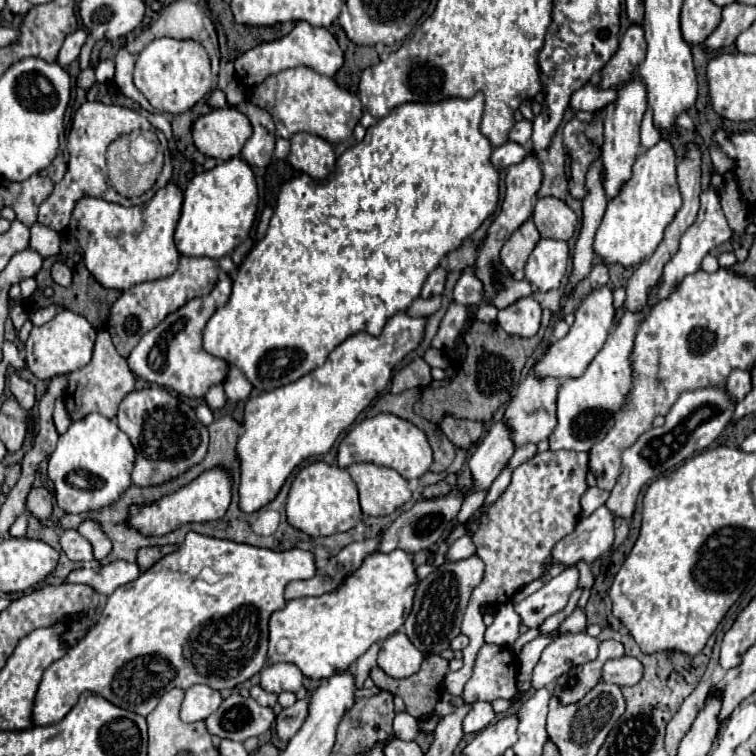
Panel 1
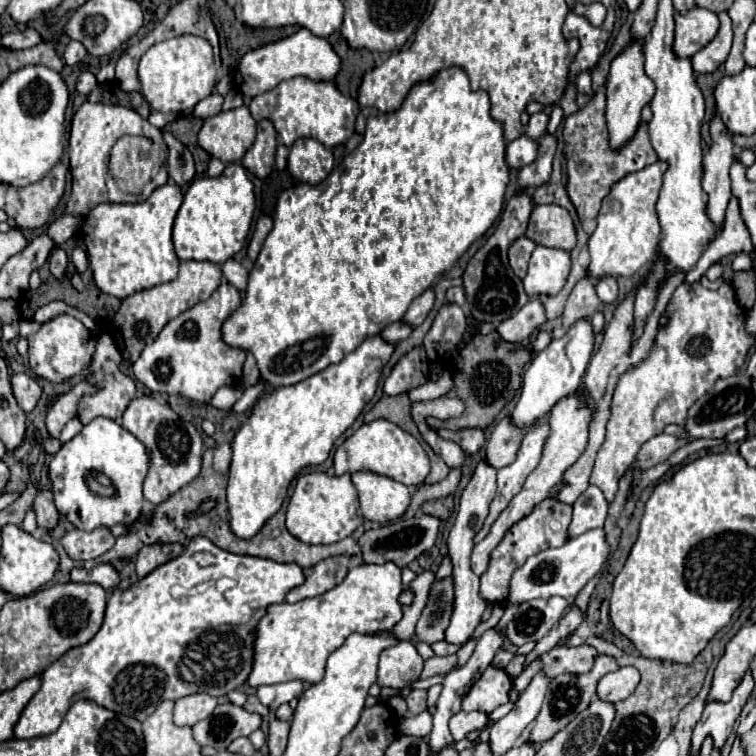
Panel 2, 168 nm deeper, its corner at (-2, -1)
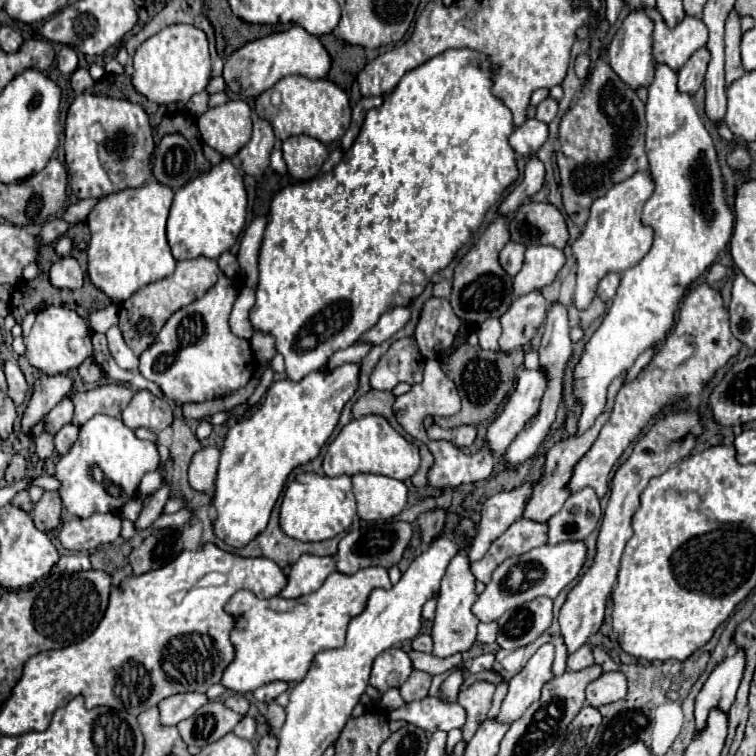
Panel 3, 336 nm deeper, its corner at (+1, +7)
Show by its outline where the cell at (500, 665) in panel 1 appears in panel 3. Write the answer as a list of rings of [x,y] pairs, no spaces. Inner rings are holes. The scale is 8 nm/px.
[[[476,682],[474,686],[458,694],[458,704],[466,710],[466,724],[460,728],[464,744],[468,744],[472,734],[486,720],[492,694],[494,694],[494,684],[488,684],[488,682]]]

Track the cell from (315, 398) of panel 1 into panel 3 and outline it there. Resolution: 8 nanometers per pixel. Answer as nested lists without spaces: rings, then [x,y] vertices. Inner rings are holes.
[[[344,364],[330,374],[324,372],[312,372],[302,382],[292,382],[292,380],[280,380],[274,382],[266,394],[266,400],[260,404],[256,412],[250,416],[236,420],[228,428],[228,436],[224,440],[222,448],[222,458],[218,466],[218,476],[216,476],[216,490],[214,490],[214,500],[212,506],[216,508],[216,520],[214,520],[214,534],[224,540],[228,546],[240,548],[252,542],[268,524],[270,512],[286,484],[288,474],[310,460],[314,460],[330,434],[336,428],[336,422],[340,418],[340,412],[344,404],[352,398],[352,394],[358,388],[358,364]]]

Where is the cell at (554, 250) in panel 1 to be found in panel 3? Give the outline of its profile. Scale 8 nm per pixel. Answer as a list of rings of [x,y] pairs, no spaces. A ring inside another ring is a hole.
[[[530,246],[522,270],[514,276],[514,296],[524,296],[552,284],[564,260],[564,252],[554,246]]]

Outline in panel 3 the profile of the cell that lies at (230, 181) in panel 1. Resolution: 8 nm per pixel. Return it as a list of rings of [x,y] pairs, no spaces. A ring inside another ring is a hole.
[[[222,160],[204,176],[198,176],[184,184],[174,194],[166,226],[168,244],[172,240],[172,256],[176,260],[190,260],[198,256],[218,258],[222,252],[230,250],[244,228],[246,204],[248,200],[242,176],[230,160]]]

